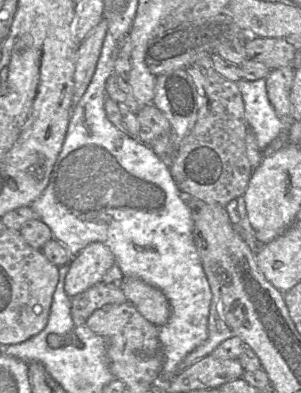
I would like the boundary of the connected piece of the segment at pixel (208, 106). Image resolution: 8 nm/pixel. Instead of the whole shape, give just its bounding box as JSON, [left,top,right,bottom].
[167,53,254,207]

